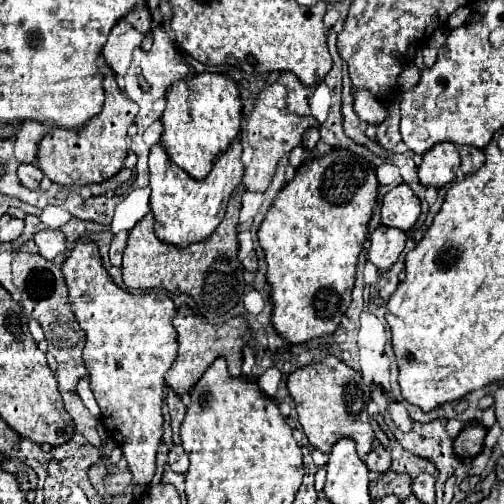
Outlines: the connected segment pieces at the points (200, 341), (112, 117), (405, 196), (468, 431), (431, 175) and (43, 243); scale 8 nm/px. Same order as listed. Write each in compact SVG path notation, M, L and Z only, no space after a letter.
M180 307L176 317L174 317L174 329L176 329L176 341L178 341L178 357L174 361L174 365L168 369L166 373L166 385L178 395L182 397L184 393L190 393L190 389L194 387L194 383L204 375L204 371L212 365L214 359L224 357L228 361L228 371L232 377L240 375L240 367L242 367L242 335L244 331L248 331L248 323L244 317L234 317L230 319L226 325L208 325L202 323L190 307Z
M102 65L104 73L104 105L98 115L88 119L84 127L78 129L64 129L64 127L52 127L38 145L38 167L42 173L60 185L90 185L90 183L102 183L110 177L114 177L129 153L128 128L134 123L134 117L138 113L138 107L132 99L126 97L126 93L118 87L116 77L110 67Z
M398 185L384 195L382 201L382 225L408 231L420 215L420 199L412 195L410 187Z
M480 423L466 425L460 431L460 435L454 439L456 457L460 457L460 459L476 457L484 447L484 437L486 437L486 429Z
M438 143L424 155L422 165L418 167L418 179L424 187L444 187L452 183L460 169L458 149L452 143Z
M44 229L34 237L34 241L40 247L40 255L46 259L54 259L66 249L66 237L62 229Z

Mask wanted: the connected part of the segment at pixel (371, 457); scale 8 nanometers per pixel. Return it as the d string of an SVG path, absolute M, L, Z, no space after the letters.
M374 443L372 451L366 455L366 467L374 473L386 473L390 469L390 455L380 443Z

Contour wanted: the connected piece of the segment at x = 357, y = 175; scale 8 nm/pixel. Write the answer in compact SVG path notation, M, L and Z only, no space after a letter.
M332 151L328 155L324 155L322 159L312 159L312 161L306 161L304 165L298 167L296 171L296 177L292 181L288 181L280 193L276 195L272 207L268 209L260 229L258 229L258 241L260 241L260 247L264 249L264 257L266 257L266 279L272 287L272 295L270 295L270 301L272 301L272 325L276 329L276 333L280 337L284 337L288 343L308 343L310 339L314 337L324 337L324 335L332 335L336 331L336 327L340 325L340 319L342 315L346 313L348 305L350 305L350 299L352 299L352 287L354 287L354 275L356 275L356 261L358 261L358 255L362 251L362 243L366 241L368 237L368 221L372 217L372 209L376 205L376 195L378 195L378 179L376 179L376 171L370 163L366 163L364 157L358 157L350 151Z

